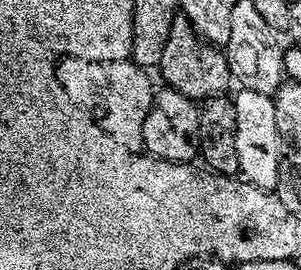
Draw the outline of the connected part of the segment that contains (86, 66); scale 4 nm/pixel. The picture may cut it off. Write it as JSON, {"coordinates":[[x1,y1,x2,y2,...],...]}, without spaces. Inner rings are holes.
{"coordinates":[[69,54,56,63,56,79,58,84,62,84,66,96,83,106,104,133,114,136,124,150,137,152,144,150,142,124,146,124,146,112,150,112,154,93,154,85,148,79,148,74,145,67,137,66,131,60,99,62]]}

